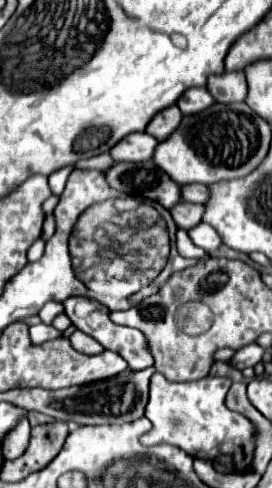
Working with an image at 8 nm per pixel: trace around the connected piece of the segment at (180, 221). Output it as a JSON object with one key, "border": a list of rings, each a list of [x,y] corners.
{"border":[[[181,202],[175,208],[171,208],[171,216],[173,216],[173,220],[177,222],[179,228],[191,230],[195,224],[201,222],[203,210],[205,210],[203,204],[187,204],[187,202]]]}

